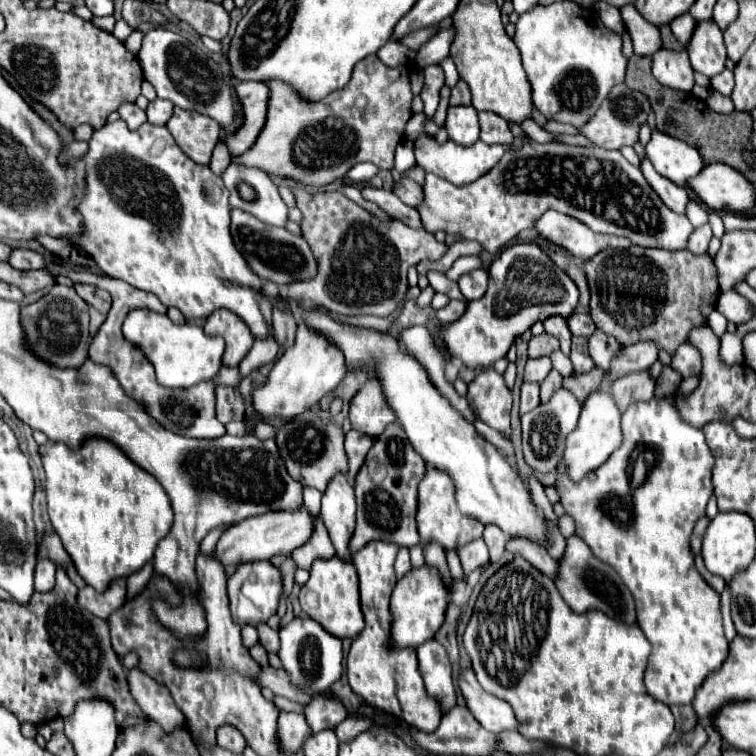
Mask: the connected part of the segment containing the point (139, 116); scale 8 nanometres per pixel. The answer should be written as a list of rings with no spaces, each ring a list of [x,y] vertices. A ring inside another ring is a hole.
[[[123,103],[123,105],[119,107],[119,115],[121,115],[121,119],[127,123],[127,127],[129,127],[131,131],[139,129],[139,127],[147,121],[145,111],[141,111],[135,103]]]

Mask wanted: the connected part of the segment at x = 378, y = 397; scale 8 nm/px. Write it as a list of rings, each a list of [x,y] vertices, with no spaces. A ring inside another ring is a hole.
[[[375,375],[353,397],[349,419],[351,419],[353,429],[359,429],[373,437],[381,435],[385,431],[385,427],[391,421],[395,421],[395,413],[387,405],[383,387]]]

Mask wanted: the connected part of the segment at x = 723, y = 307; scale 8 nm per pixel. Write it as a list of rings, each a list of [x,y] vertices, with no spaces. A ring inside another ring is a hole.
[[[727,291],[719,295],[717,301],[717,311],[723,313],[727,317],[727,321],[733,323],[747,323],[751,319],[751,311],[749,311],[749,301],[745,297],[741,297],[735,291]]]

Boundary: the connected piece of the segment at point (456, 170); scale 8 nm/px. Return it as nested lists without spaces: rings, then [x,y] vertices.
[[[421,133],[415,139],[415,159],[417,165],[423,167],[427,173],[435,173],[447,181],[451,181],[453,185],[467,185],[475,179],[479,179],[483,173],[487,173],[491,167],[495,167],[495,163],[499,163],[499,157],[503,157],[505,151],[511,151],[513,147],[505,147],[505,145],[487,145],[483,141],[477,141],[471,147],[459,147],[453,141],[445,141],[445,143],[437,143],[435,137]]]

